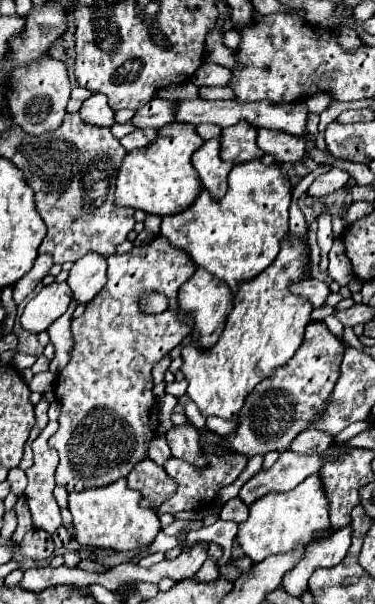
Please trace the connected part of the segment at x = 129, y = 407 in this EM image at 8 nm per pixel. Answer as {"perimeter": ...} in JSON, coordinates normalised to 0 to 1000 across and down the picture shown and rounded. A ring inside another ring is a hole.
{"perimeter":[[[416,392],[389,409],[357,409],[341,419],[304,419],[304,422],[288,425],[288,469],[277,475],[277,485],[267,485],[267,492],[256,492],[256,498],[235,502],[219,525],[192,531],[197,571],[192,571],[192,584],[187,584],[187,601],[155,618],[155,627],[149,627],[149,654],[160,661],[165,684],[160,684],[160,710],[144,717],[144,724],[133,724],[133,737],[144,737],[144,743],[155,743],[155,750],[160,750],[160,767],[155,767],[155,776],[149,776],[149,800],[155,803],[171,803],[181,813],[277,806],[277,803],[293,803],[293,800],[315,796],[320,790],[336,790],[363,767],[373,767],[373,763],[384,763],[395,757],[395,733],[411,724],[416,707],[421,707],[421,694],[405,690],[416,684],[416,667],[411,667],[411,651],[405,651],[405,641],[411,641],[405,611],[437,588],[448,588],[469,571],[480,571],[496,555],[512,551],[512,525],[480,522],[480,512],[475,512],[475,478],[480,478],[480,472],[491,465],[501,465],[501,459],[512,459],[517,449],[523,449],[523,442],[512,439],[512,429],[496,419],[469,419],[469,412],[459,412],[448,406],[448,399],[437,399],[437,392]],[[405,482],[427,482],[427,485],[443,482],[443,492],[453,495],[448,512],[437,518],[427,518],[427,522],[384,522],[373,515],[373,508],[368,508],[373,492],[389,488],[389,485],[405,485]]]}

